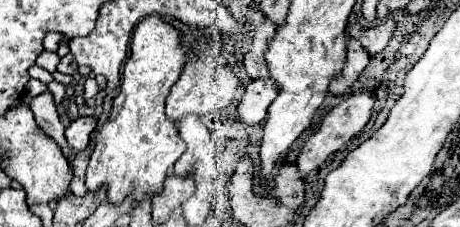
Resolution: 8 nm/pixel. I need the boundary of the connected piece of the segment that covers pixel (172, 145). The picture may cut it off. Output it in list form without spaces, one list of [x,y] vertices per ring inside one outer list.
[[[145,17],[133,33],[131,55],[123,67],[121,87],[117,97],[113,99],[111,117],[99,129],[95,137],[97,141],[95,149],[87,165],[87,181],[85,181],[87,189],[93,193],[103,189],[107,193],[107,203],[117,207],[129,197],[133,205],[139,205],[141,199],[155,197],[157,193],[161,193],[161,185],[165,183],[165,177],[169,175],[169,171],[173,171],[177,159],[185,153],[185,143],[177,135],[175,125],[165,115],[165,99],[181,75],[183,63],[185,63],[185,49],[181,47],[179,31],[173,25],[165,23],[161,17]]]

